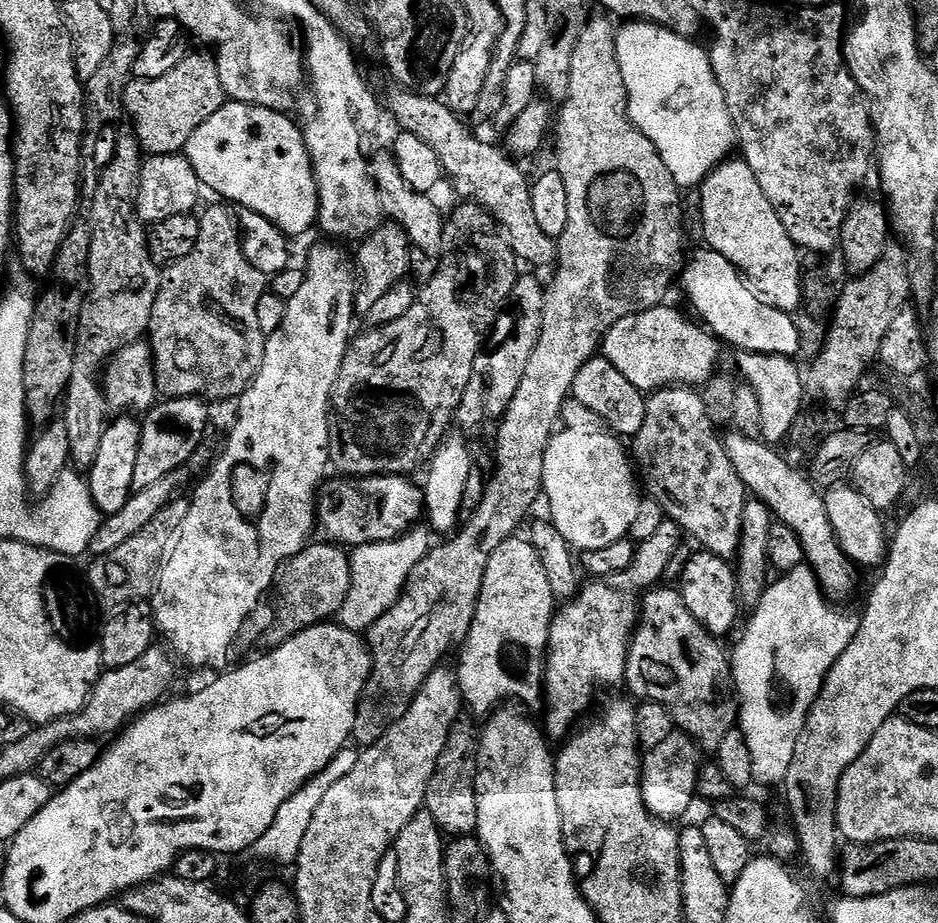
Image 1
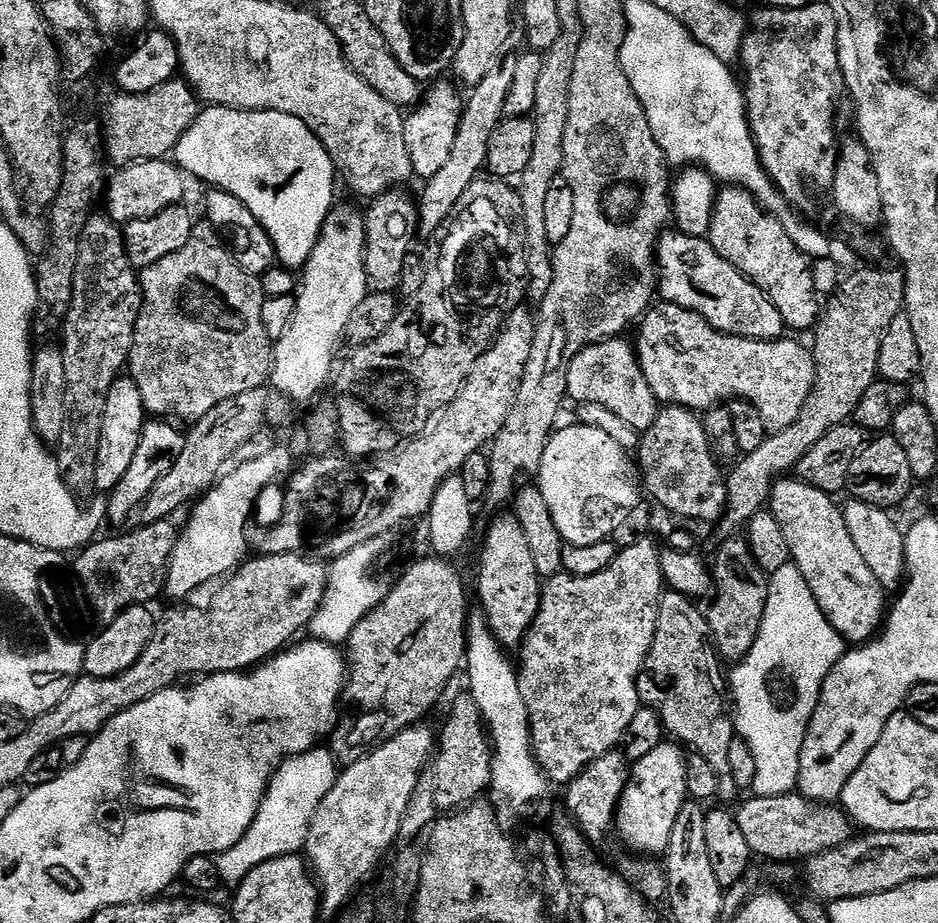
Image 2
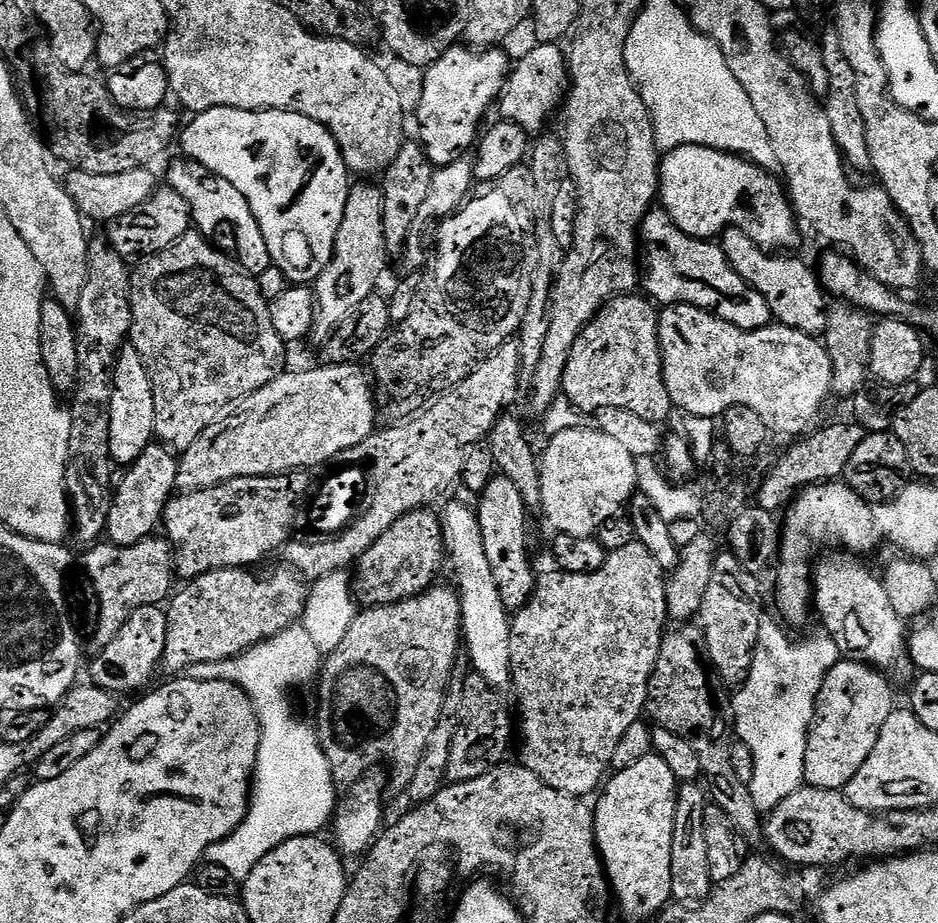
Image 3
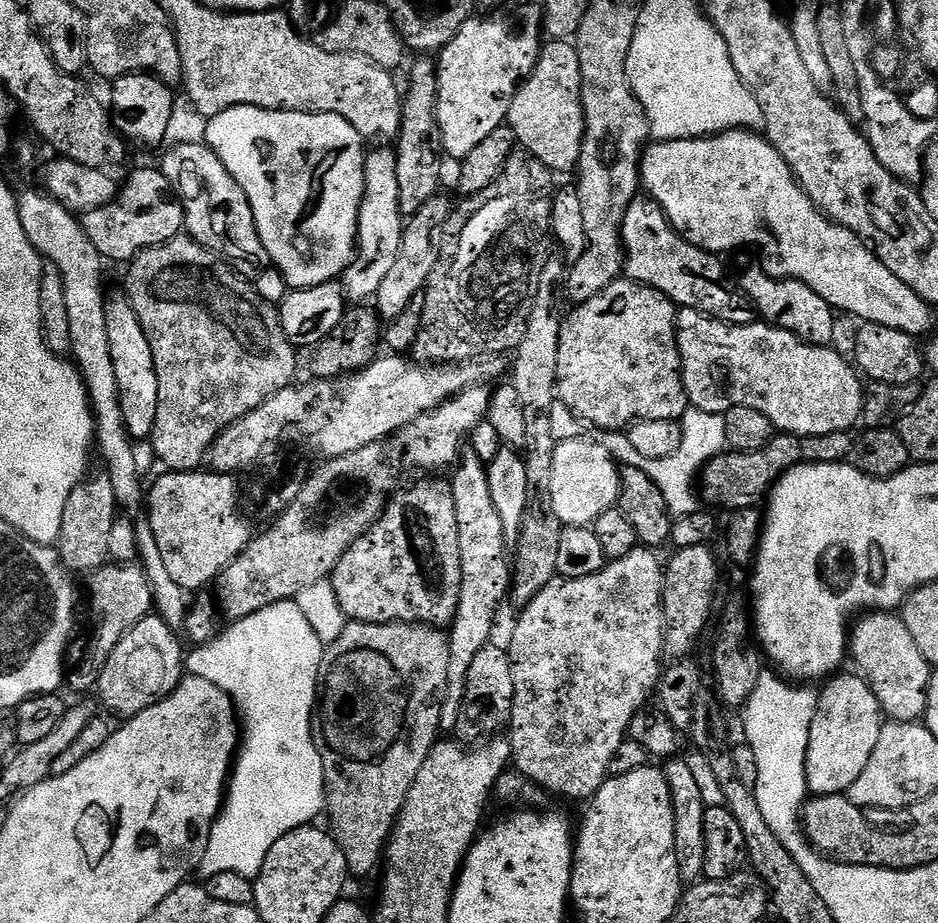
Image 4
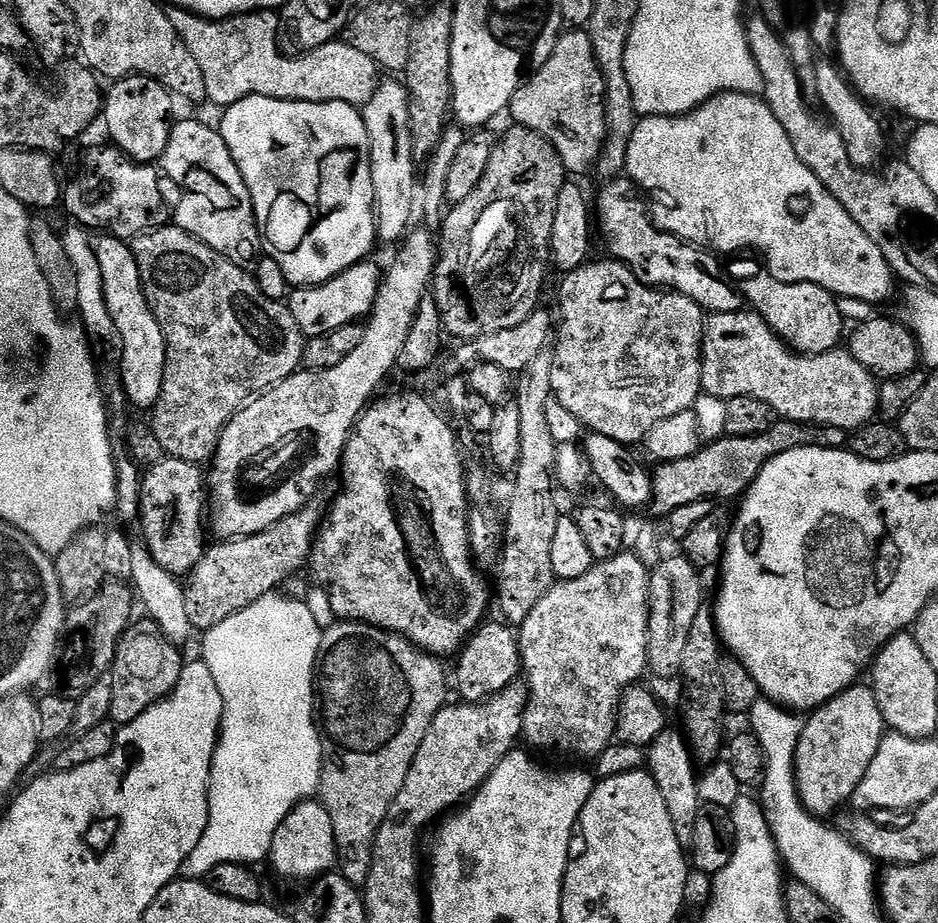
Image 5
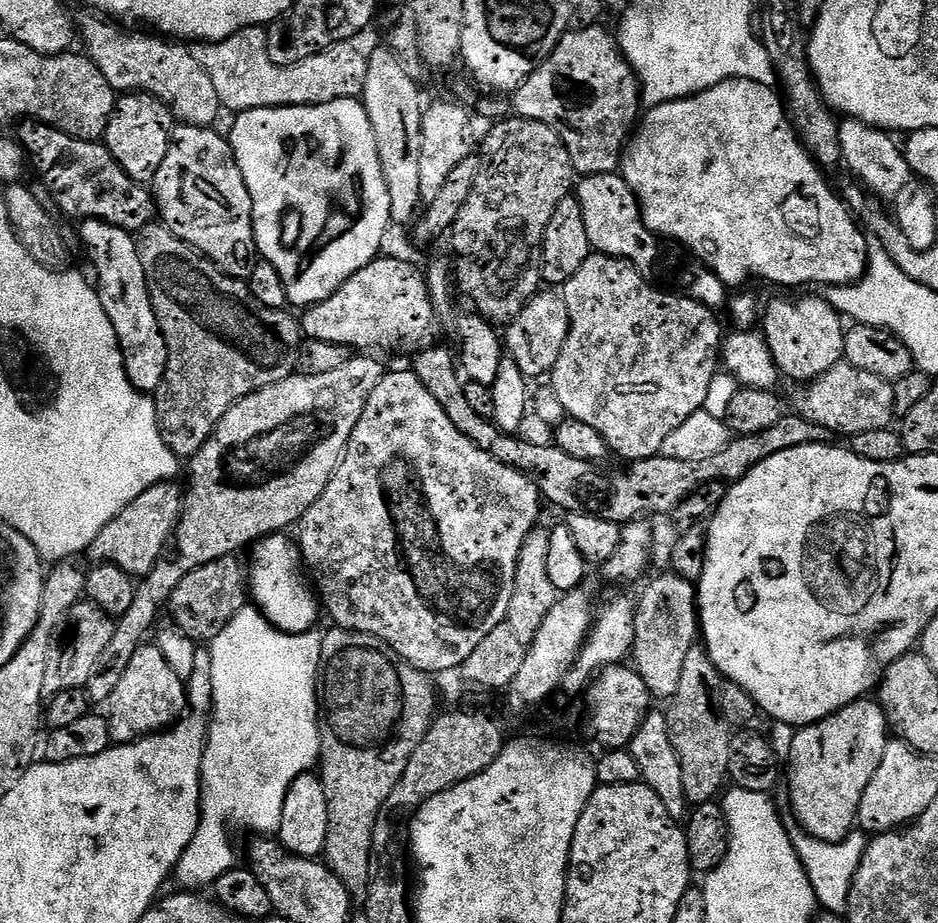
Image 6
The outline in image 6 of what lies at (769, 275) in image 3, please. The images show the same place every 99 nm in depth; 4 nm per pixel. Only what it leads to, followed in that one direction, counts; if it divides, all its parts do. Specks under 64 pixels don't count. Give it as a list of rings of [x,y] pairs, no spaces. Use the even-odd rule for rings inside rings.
[[[804,296],[801,300],[772,300],[762,312],[762,335],[776,369],[781,377],[800,380],[796,382],[816,380],[844,360],[845,321],[827,300],[816,296]]]

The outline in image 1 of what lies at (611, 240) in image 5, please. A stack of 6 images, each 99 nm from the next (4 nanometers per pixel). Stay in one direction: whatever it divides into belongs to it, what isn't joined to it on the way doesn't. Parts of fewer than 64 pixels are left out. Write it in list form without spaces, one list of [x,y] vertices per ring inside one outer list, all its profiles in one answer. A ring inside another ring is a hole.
[[[711,250],[703,251],[696,252],[693,256],[691,253],[687,257],[682,268],[682,280],[684,276],[684,292],[688,295],[693,310],[697,312],[695,315],[703,321],[708,331],[725,345],[733,344],[736,350],[740,352],[795,357],[797,355],[796,351],[800,348],[800,328],[792,321],[795,319],[789,313],[778,310],[767,304],[766,301],[761,300],[756,289],[749,285],[748,281],[741,276],[740,271],[729,260],[722,258],[722,254]],[[724,296],[736,296],[736,308],[727,308],[724,305]]]

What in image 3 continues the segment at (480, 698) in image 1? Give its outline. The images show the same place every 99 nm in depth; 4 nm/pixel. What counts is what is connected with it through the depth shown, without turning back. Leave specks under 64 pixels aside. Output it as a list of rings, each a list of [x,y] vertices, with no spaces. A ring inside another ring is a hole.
[[[497,474],[490,486],[479,493],[478,500],[482,542],[486,546],[486,558],[490,558],[490,570],[494,570],[494,582],[498,582],[498,594],[502,594],[502,602],[510,610],[521,610],[535,592],[538,579],[537,573],[532,573],[532,560],[528,557],[530,509],[518,486],[501,474]]]

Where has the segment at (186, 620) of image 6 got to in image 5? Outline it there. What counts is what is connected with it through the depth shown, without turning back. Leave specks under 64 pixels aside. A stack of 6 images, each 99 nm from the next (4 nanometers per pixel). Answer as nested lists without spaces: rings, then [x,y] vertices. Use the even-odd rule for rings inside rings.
[[[309,506],[257,536],[213,543],[213,548],[211,545],[194,570],[188,573],[184,584],[186,614],[190,616],[192,629],[200,634],[210,631],[226,622],[226,618],[258,602],[258,598],[273,595],[279,589],[276,587],[286,583],[295,572],[303,568],[305,571],[321,527],[322,512],[320,516],[316,506]]]

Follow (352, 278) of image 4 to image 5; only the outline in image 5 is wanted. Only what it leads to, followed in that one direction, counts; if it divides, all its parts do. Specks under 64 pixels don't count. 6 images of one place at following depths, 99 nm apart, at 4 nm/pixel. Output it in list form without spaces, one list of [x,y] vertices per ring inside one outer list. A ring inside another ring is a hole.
[[[400,82],[381,83],[374,98],[363,105],[362,115],[370,138],[370,174],[374,178],[376,230],[383,243],[385,240],[386,243],[395,245],[408,235],[412,207],[415,209],[418,204],[418,162],[414,158],[407,88]]]

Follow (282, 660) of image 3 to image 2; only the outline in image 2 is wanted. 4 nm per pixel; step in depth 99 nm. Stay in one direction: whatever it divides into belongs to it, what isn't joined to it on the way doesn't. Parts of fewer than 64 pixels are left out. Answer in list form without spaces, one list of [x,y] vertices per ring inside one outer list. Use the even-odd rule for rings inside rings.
[[[317,746],[311,748],[308,752],[302,753],[301,756],[289,756],[277,769],[272,783],[268,786],[264,802],[250,830],[233,848],[216,856],[218,870],[222,870],[225,885],[240,885],[255,867],[270,862],[271,859],[276,859],[279,856],[290,856],[299,853],[307,845],[308,831],[312,829],[312,819],[316,817],[318,806],[326,798],[326,794],[330,794],[337,775],[338,761],[327,747]]]

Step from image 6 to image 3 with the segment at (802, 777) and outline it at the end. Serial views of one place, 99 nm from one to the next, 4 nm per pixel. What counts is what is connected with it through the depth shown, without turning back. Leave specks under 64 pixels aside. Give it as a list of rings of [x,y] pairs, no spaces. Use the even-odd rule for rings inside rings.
[[[847,658],[826,674],[806,746],[804,778],[811,787],[842,790],[862,770],[882,734],[882,726],[886,726],[886,718],[894,711],[891,683],[885,673],[871,664],[857,664]]]

